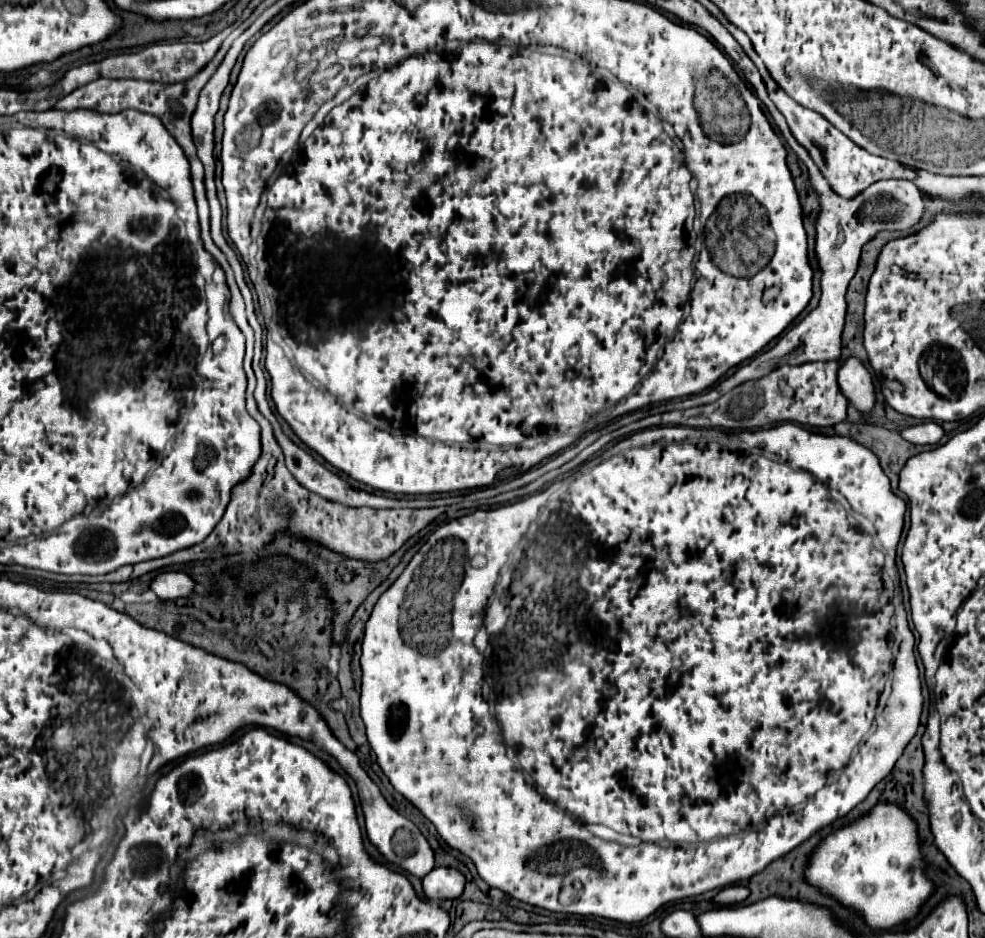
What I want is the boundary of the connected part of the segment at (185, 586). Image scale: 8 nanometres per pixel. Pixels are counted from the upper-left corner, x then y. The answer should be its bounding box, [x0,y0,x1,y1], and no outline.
[151,571,197,601]

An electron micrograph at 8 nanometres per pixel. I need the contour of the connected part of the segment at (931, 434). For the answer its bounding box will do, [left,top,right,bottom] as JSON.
[901,421,943,445]

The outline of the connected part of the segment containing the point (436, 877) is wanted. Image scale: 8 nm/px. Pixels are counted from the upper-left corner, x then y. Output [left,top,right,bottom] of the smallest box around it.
[423,867,465,901]

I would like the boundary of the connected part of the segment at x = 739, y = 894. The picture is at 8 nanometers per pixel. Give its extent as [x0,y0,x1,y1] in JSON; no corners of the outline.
[713,887,749,905]

